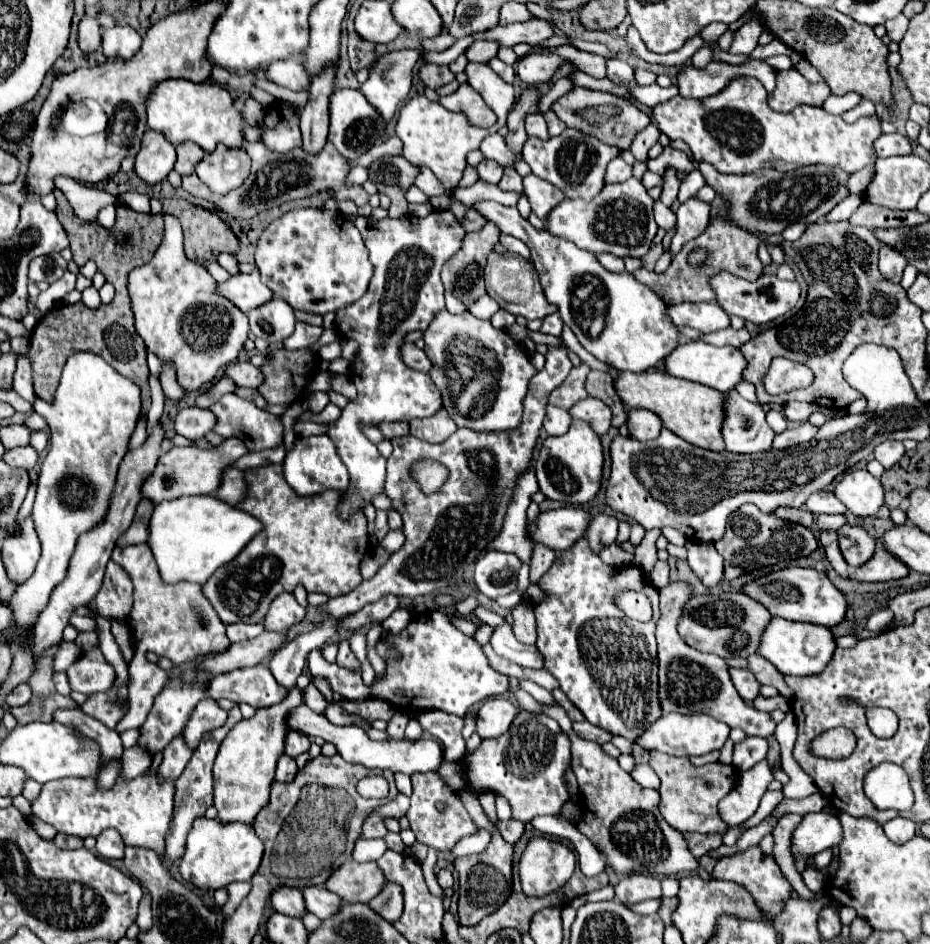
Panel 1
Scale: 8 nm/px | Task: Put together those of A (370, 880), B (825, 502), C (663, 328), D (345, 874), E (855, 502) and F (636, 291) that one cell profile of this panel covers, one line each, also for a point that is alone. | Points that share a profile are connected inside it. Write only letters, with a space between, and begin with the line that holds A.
A D
B
C F
E

